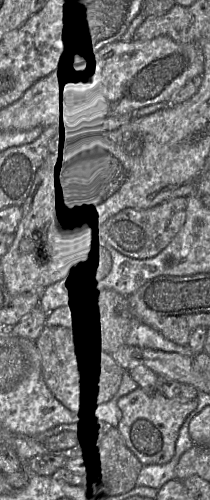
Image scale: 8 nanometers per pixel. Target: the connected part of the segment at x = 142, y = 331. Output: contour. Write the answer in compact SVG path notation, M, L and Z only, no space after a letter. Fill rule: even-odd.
M132 319L130 331L125 340L125 344L129 346L143 347L164 352L178 353L184 356L194 356L189 345L179 345L167 338L154 328Z

